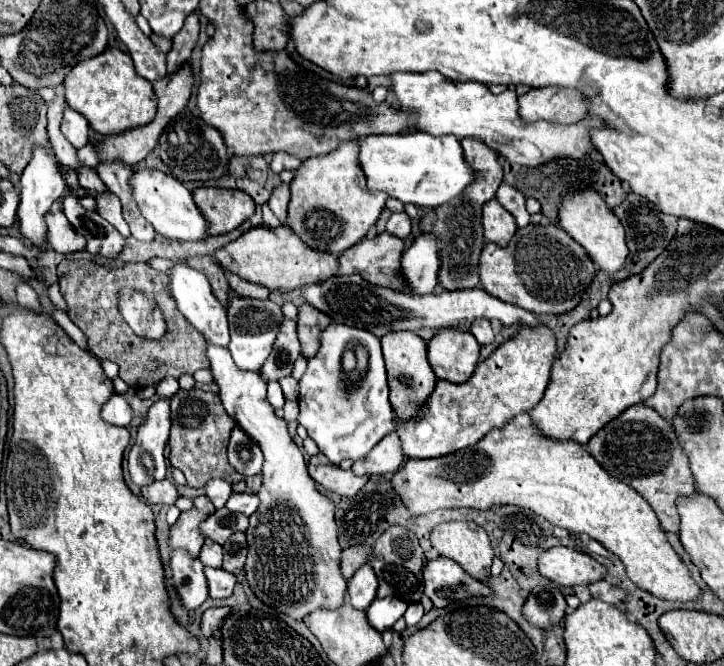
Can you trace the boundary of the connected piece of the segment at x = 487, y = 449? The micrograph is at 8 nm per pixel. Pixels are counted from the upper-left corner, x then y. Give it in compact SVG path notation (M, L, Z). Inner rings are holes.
M528 412L516 414L508 426L490 430L476 446L470 446L468 450L458 450L456 454L448 454L442 458L428 458L428 460L408 460L404 470L396 472L392 476L394 490L404 500L406 508L412 514L424 514L434 512L440 508L478 508L488 510L490 506L500 504L514 504L520 508L528 508L540 516L544 516L554 526L566 528L574 534L586 534L592 540L598 540L604 544L610 552L614 552L626 566L628 578L644 588L646 592L666 598L666 600L694 600L700 594L698 584L690 578L686 566L680 562L678 554L672 550L672 546L666 540L664 530L660 528L660 522L648 502L636 494L628 484L620 482L618 478L610 476L594 458L588 454L586 446L572 442L572 440L556 440L540 434L540 430L534 428L532 418Z

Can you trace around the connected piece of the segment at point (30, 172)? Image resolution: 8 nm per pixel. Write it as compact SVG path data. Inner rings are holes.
M32 146L32 160L24 168L24 174L20 176L20 206L18 206L18 218L20 218L20 230L24 238L28 238L36 246L46 244L46 224L44 214L50 210L52 202L62 198L66 194L66 180L60 172L60 164L54 160L54 156L48 152L46 146Z

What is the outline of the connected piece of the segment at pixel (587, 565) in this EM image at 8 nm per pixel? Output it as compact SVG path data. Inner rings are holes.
M554 546L546 550L540 556L538 570L544 578L560 586L592 584L604 578L606 574L606 568L602 566L602 572L600 572L600 564L592 556L566 546Z

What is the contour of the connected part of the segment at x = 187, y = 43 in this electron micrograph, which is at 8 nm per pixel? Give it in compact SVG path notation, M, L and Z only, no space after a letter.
M194 12L184 22L184 28L174 36L172 50L166 54L168 74L174 74L176 70L180 70L182 64L190 60L190 54L198 42L198 32L200 32L200 20L198 20L198 14Z

